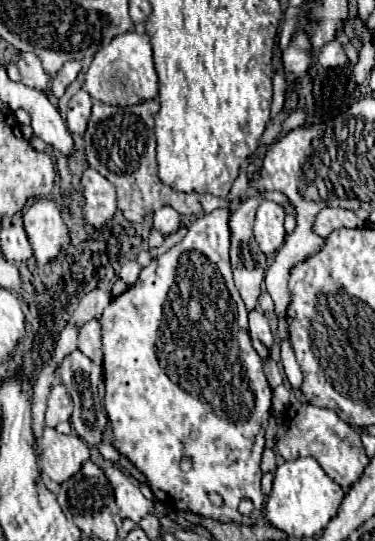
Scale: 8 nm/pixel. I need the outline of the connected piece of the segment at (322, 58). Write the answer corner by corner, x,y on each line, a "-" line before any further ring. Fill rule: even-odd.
330,40
328,44
324,44
320,50
318,50
318,66
322,68
332,68
332,66
344,66
348,62
344,50
342,50
342,44
338,40

